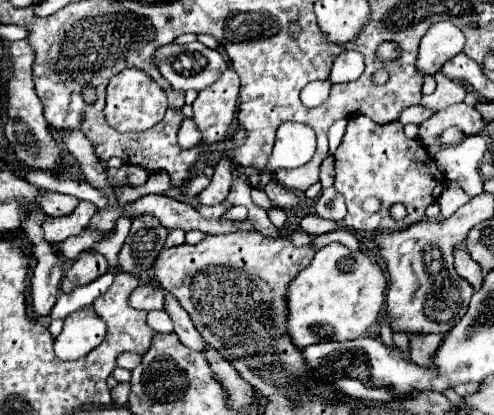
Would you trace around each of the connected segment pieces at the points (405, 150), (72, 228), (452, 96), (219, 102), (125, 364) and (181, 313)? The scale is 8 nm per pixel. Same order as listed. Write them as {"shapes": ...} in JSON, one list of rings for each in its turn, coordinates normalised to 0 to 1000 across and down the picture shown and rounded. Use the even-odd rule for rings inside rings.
{"shapes":[[[[729,277],[704,292],[700,325],[676,369],[680,383],[680,436],[676,451],[696,470],[704,494],[704,518],[696,542],[713,557],[802,557],[818,552],[842,533],[854,533],[862,499],[879,489],[899,460],[899,422],[887,412],[879,383],[866,373],[846,335],[826,335],[818,325],[818,301],[810,292],[785,301],[761,301],[753,287]],[[741,475],[765,475],[773,504],[765,513],[733,513],[733,484]],[[814,489],[826,518],[810,533],[789,523],[789,499]]],[[[162,484],[162,494],[130,523],[91,523],[85,537],[89,557],[89,576],[105,590],[146,571],[146,566],[162,566],[170,557],[170,547],[178,542],[178,533],[198,513],[198,499],[186,494],[182,484]]],[[[887,176],[883,186],[883,219],[874,229],[862,229],[854,234],[854,253],[866,258],[866,263],[879,263],[879,267],[891,267],[891,263],[903,263],[907,253],[915,248],[931,248],[939,243],[939,229],[943,229],[943,214],[919,195],[911,195],[907,186],[899,186],[895,176]]],[[[457,166],[445,190],[409,214],[393,243],[393,292],[413,325],[413,349],[429,354],[453,335],[478,277],[486,190],[474,166]]],[[[251,851],[251,855],[239,860],[239,884],[263,889],[263,894],[267,894],[271,884],[283,880],[283,865],[287,865],[287,855],[275,855],[275,851]]],[[[336,706],[336,754],[348,764],[352,773],[352,793],[356,793],[356,807],[360,817],[381,836],[381,841],[393,841],[393,846],[417,846],[425,841],[425,831],[409,817],[409,807],[397,798],[385,759],[364,740],[364,730],[344,711]]]]}

